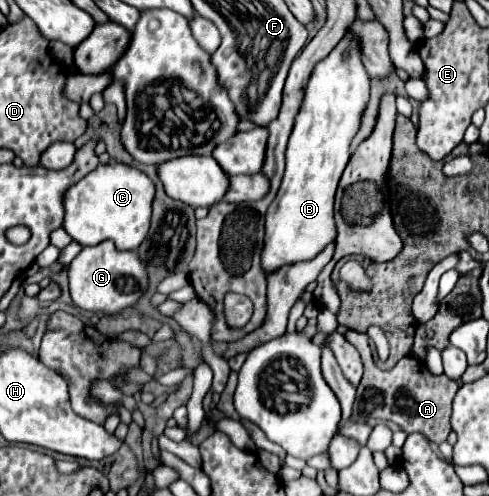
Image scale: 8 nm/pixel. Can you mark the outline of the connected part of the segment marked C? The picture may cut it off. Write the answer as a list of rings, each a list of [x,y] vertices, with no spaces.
[[[123,163],[99,165],[65,193],[63,229],[83,247],[113,239],[117,249],[133,251],[149,233],[153,199],[155,183],[143,171]]]

